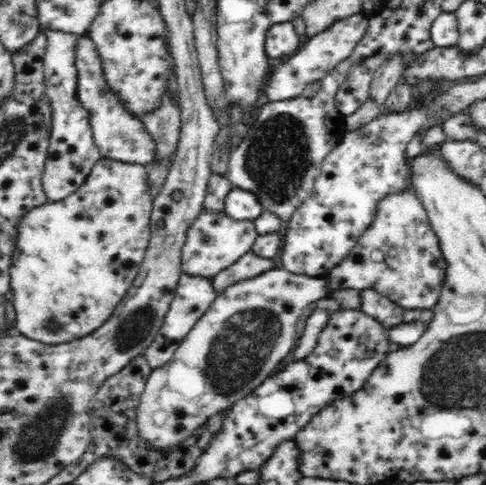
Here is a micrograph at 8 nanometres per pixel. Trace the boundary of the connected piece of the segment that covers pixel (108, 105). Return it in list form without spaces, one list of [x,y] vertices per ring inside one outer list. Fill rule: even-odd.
[[[75,49],[78,70],[77,96],[89,113],[93,138],[102,157],[120,162],[150,165],[155,159],[156,145],[141,118],[124,109],[123,102],[108,89],[104,81],[102,60],[96,49]]]

